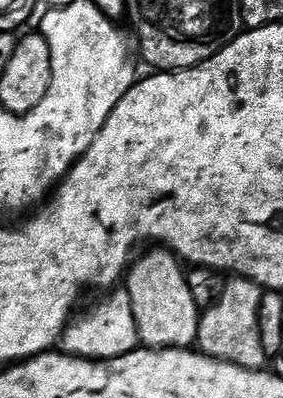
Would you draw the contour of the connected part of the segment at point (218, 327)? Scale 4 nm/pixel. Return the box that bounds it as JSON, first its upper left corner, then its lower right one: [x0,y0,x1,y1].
[196,277,267,370]

